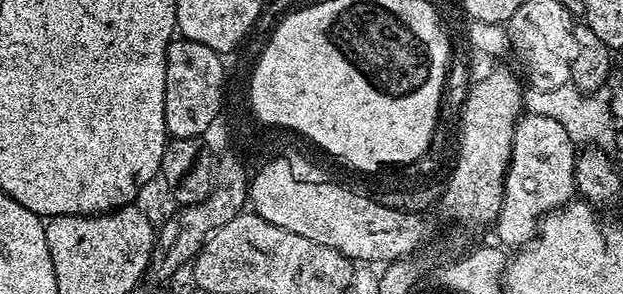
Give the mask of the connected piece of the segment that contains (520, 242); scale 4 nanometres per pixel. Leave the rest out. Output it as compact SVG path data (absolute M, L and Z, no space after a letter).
M522 114L509 144L509 172L505 175L505 196L495 220L496 242L505 249L520 249L535 238L542 219L574 198L577 151L563 125L554 117Z

